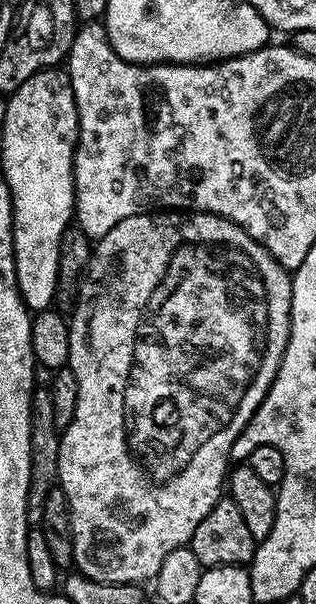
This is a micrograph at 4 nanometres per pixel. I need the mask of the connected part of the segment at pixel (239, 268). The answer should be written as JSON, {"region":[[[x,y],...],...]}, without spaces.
{"region":[[[148,213],[146,215],[134,215],[125,221],[121,221],[113,229],[109,229],[109,233],[94,244],[90,263],[82,276],[78,286],[78,296],[69,315],[69,357],[67,362],[71,372],[77,377],[77,409],[73,413],[73,421],[69,421],[69,425],[59,437],[59,477],[57,485],[65,493],[67,504],[71,510],[71,536],[73,537],[73,557],[75,558],[73,567],[78,574],[102,583],[134,583],[139,585],[144,582],[142,579],[147,579],[147,581],[154,580],[158,570],[161,569],[162,562],[165,561],[165,557],[168,557],[169,553],[190,544],[197,525],[201,525],[201,521],[205,521],[205,517],[209,517],[213,505],[217,505],[224,494],[225,480],[229,475],[229,456],[233,441],[237,441],[237,437],[243,432],[251,416],[263,404],[263,398],[266,397],[267,391],[271,388],[277,369],[281,365],[281,357],[285,353],[285,345],[289,341],[290,332],[291,275],[256,239],[249,237],[249,233],[245,233],[245,229],[241,229],[233,221],[223,219],[219,215],[205,215],[202,213]]]}

